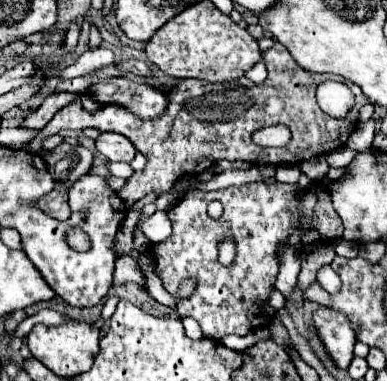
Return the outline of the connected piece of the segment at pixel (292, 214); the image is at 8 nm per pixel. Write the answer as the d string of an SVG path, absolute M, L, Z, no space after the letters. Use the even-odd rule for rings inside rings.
M255 181L211 193L189 189L167 215L173 233L169 239L149 247L149 267L171 295L177 295L183 279L195 277L199 281L191 299L179 299L177 313L181 319L193 317L209 339L223 339L229 333L247 335L271 323L275 311L269 307L267 299L275 289L275 277L281 267L281 247L337 241L343 233L341 219L331 205L329 189L323 185L301 189L287 183L267 185ZM213 199L223 203L223 215L219 219L207 215L207 205ZM227 237L235 241L237 255L231 265L221 265L219 243Z

